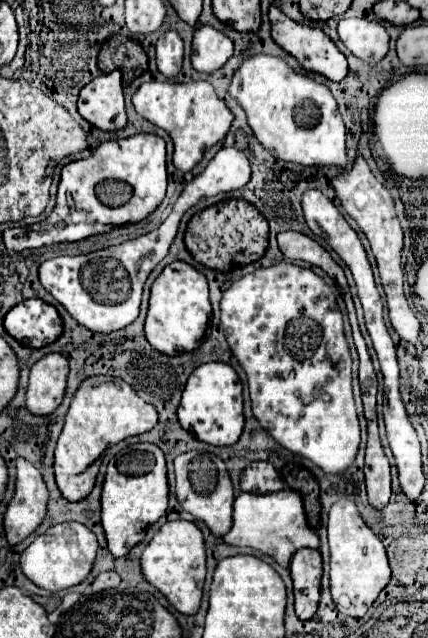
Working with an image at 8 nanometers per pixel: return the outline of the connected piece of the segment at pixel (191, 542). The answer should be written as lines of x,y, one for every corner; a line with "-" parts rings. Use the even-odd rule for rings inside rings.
185,520
163,524
141,554
141,570
147,582
153,584
177,612
195,614
205,582
205,544
201,530

